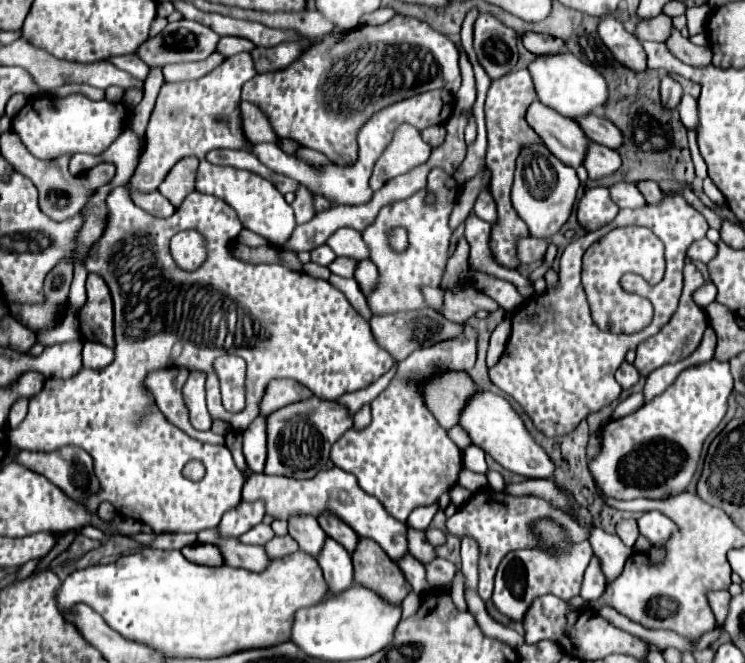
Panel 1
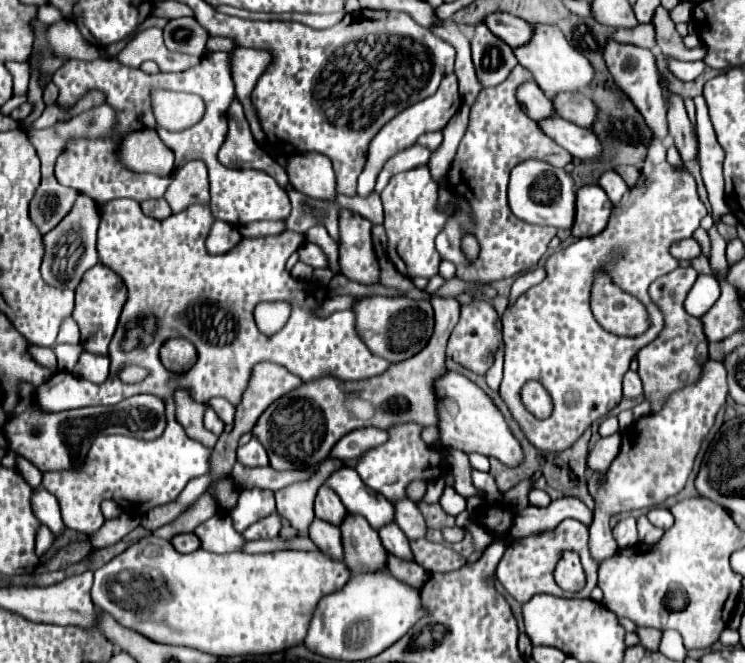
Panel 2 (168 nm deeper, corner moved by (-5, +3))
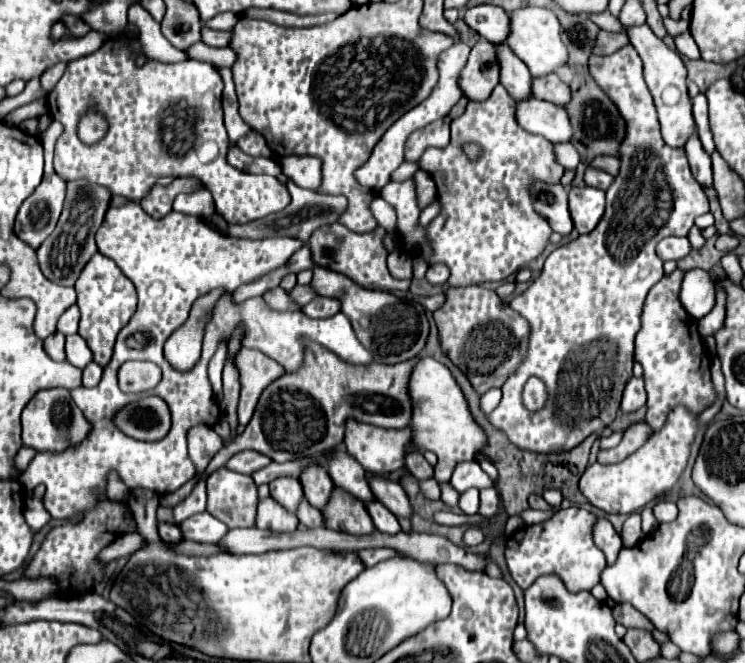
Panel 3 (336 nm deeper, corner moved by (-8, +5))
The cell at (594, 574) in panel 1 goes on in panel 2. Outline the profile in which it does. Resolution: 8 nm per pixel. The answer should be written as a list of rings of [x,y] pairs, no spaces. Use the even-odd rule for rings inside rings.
[[[707,360],[695,384],[675,390],[659,412],[641,416],[621,434],[621,450],[613,460],[605,480],[599,482],[599,478],[593,476],[589,482],[589,492],[597,502],[593,522],[589,526],[589,550],[597,564],[611,558],[619,550],[609,528],[611,514],[639,508],[635,500],[641,500],[641,508],[657,506],[683,490],[693,470],[701,442],[715,424],[715,416],[723,408],[727,394],[729,388],[725,364],[717,360]]]

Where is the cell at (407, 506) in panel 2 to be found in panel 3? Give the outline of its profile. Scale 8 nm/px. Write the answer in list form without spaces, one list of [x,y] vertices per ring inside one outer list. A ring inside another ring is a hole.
[[[368,474],[368,482],[370,482],[370,488],[374,490],[374,498],[380,500],[392,514],[410,518],[412,508],[410,508],[406,492],[402,490],[402,486],[398,482],[392,482],[392,480],[376,476],[376,474]]]

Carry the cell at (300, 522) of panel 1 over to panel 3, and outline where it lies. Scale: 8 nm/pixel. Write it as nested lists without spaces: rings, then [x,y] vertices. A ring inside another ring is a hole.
[[[276,478],[274,482],[268,484],[270,486],[270,496],[280,502],[286,510],[296,512],[300,500],[304,498],[302,492],[302,484],[296,478]]]

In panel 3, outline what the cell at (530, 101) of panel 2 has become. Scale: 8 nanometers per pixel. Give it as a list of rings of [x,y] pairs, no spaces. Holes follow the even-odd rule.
[[[494,44],[494,46],[498,50],[498,64],[500,64],[500,70],[502,70],[500,84],[508,90],[508,94],[514,100],[528,98],[532,94],[532,90],[530,90],[532,76],[528,72],[528,68],[506,44]]]

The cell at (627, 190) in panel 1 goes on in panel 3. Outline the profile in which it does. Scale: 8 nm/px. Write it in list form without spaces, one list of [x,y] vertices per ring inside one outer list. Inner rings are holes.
[[[586,168],[586,172],[584,172],[584,182],[586,182],[586,186],[592,186],[592,188],[608,190],[608,186],[612,184],[612,180],[614,180],[614,176],[610,176],[610,174],[604,172],[604,170]]]

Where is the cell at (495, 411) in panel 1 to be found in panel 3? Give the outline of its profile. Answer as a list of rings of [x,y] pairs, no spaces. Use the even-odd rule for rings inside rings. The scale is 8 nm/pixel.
[[[420,356],[414,364],[414,374],[410,374],[410,398],[414,402],[410,420],[410,442],[416,450],[430,450],[438,456],[438,464],[434,466],[434,480],[448,482],[458,462],[472,460],[476,454],[482,452],[486,436],[470,416],[466,398],[452,378],[450,370],[430,356]]]

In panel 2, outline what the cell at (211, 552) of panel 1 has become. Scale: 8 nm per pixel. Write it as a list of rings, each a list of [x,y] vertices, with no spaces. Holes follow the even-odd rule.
[[[179,534],[179,536],[175,536],[175,540],[171,540],[171,544],[183,554],[189,554],[189,552],[195,552],[201,548],[201,542],[195,534]]]

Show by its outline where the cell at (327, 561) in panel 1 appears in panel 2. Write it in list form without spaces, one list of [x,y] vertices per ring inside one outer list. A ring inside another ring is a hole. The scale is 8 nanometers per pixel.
[[[315,518],[309,528],[309,538],[329,558],[337,558],[337,560],[343,558],[343,540],[341,540],[341,530],[337,526]]]

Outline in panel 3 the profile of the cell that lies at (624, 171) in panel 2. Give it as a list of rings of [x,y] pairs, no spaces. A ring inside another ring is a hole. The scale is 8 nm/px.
[[[602,156],[602,158],[596,158],[594,162],[590,162],[590,166],[600,168],[600,170],[612,174],[612,176],[616,176],[618,170],[620,170],[620,164],[618,164],[618,158],[616,158],[616,156]]]

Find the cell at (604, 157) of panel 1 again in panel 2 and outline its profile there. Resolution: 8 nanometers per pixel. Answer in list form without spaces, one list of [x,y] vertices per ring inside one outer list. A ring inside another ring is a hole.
[[[559,116],[539,122],[539,128],[551,136],[559,146],[563,146],[567,152],[571,152],[573,158],[579,160],[595,160],[603,156],[603,146],[599,144],[599,138],[595,132],[581,128],[577,124],[571,124]]]

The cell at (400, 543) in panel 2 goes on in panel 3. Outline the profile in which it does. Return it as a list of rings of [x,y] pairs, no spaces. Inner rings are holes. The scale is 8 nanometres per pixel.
[[[374,500],[374,502],[366,502],[364,506],[366,506],[376,530],[386,532],[386,534],[398,534],[400,532],[400,524],[398,524],[396,516],[390,510],[386,510],[386,506],[382,506],[382,502]]]

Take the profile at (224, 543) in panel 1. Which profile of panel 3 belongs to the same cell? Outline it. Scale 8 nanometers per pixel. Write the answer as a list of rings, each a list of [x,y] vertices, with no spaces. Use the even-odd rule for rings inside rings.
[[[208,512],[194,514],[194,518],[186,518],[186,522],[180,522],[178,526],[184,538],[194,542],[206,542],[206,544],[216,544],[228,532],[226,524]]]

